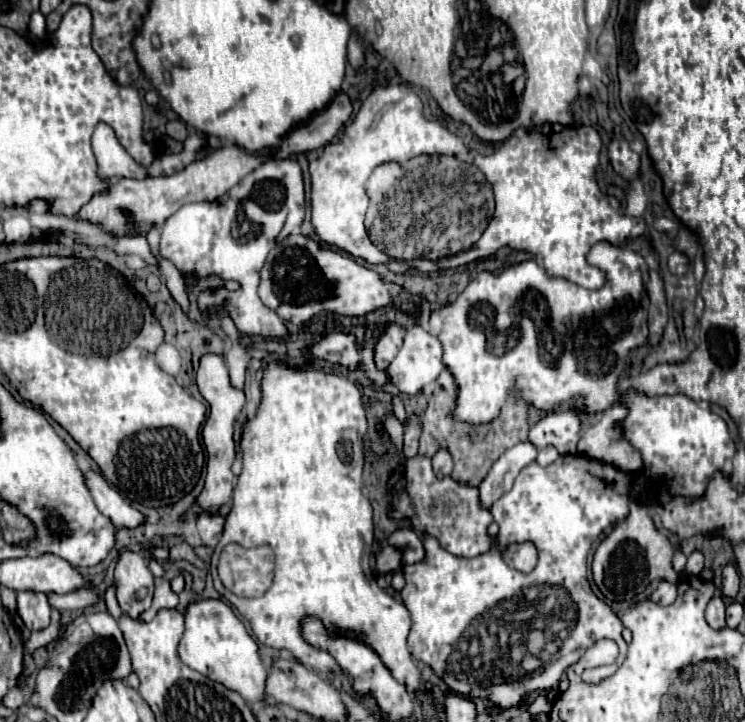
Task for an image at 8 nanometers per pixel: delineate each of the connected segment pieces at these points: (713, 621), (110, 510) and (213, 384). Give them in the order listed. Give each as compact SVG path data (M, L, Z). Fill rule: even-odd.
M714 597L710 603L708 603L708 609L706 609L706 623L712 627L712 629L724 629L726 627L726 621L724 621L724 601L722 597Z
M84 471L86 487L90 487L96 507L106 515L116 527L138 527L144 521L144 515L136 511L128 499L114 487L110 487L102 475L94 471Z
M206 353L206 355L200 357L196 383L198 383L202 397L210 405L210 415L208 415L208 421L202 429L202 439L204 439L204 445L206 445L206 451L208 451L208 475L206 475L204 491L198 497L198 505L202 507L202 511L218 511L224 503L228 503L228 499L232 495L234 475L232 475L230 467L232 467L232 461L234 461L234 455L236 455L234 423L236 423L236 417L240 415L240 411L244 407L246 395L244 395L244 389L232 387L224 355L216 355L216 353Z

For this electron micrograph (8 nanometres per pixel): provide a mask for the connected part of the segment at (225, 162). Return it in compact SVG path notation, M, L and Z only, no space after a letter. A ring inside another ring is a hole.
M224 145L222 149L212 151L212 155L206 155L204 159L198 159L190 165L186 165L182 171L170 175L170 177L148 177L148 179L114 179L110 181L106 191L100 191L94 195L80 211L78 219L86 221L94 227L100 227L102 231L110 235L146 235L152 227L160 229L162 223L176 213L186 203L198 203L198 201L216 201L224 193L228 193L244 175L248 175L252 169L256 169L266 157L248 155L246 151Z

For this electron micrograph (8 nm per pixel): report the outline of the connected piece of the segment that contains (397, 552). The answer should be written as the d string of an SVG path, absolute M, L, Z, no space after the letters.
M384 547L380 551L380 555L376 557L376 571L378 573L390 573L390 571L396 571L398 567L402 565L402 549L398 547Z

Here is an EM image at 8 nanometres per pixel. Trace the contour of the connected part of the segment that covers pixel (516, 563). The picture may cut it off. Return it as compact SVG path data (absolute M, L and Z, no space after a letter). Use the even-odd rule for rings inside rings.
M514 543L504 551L504 561L522 573L530 573L536 567L536 557L536 547L532 543Z

